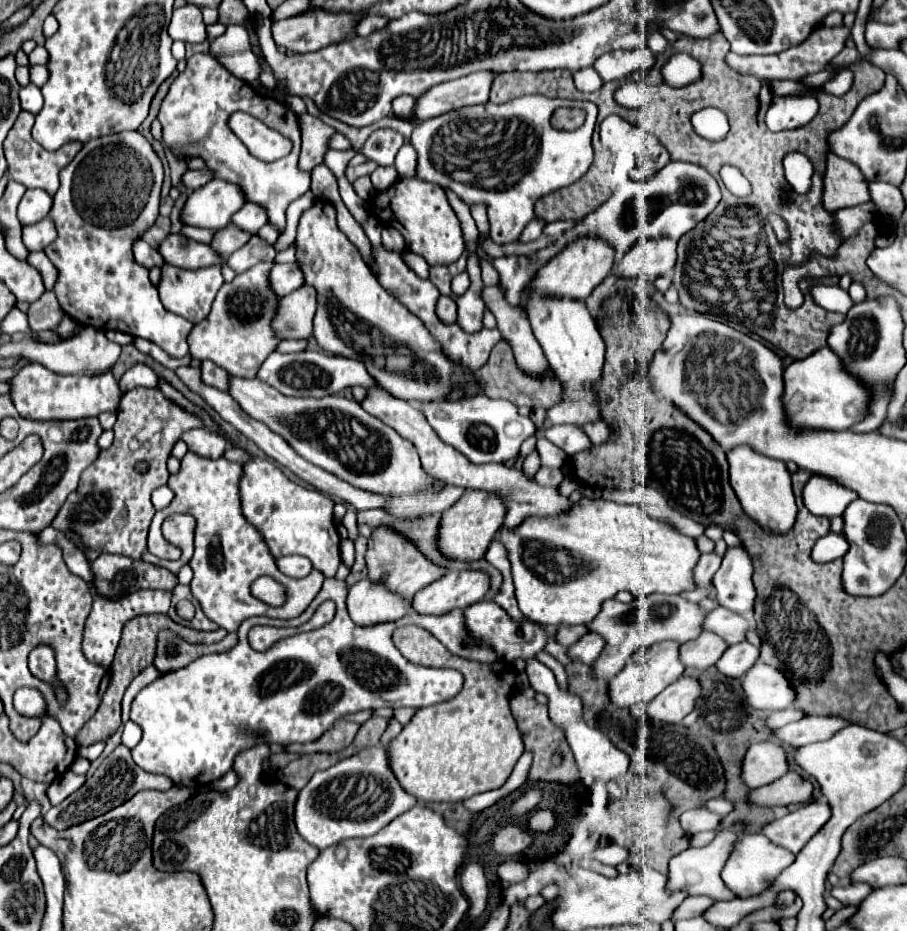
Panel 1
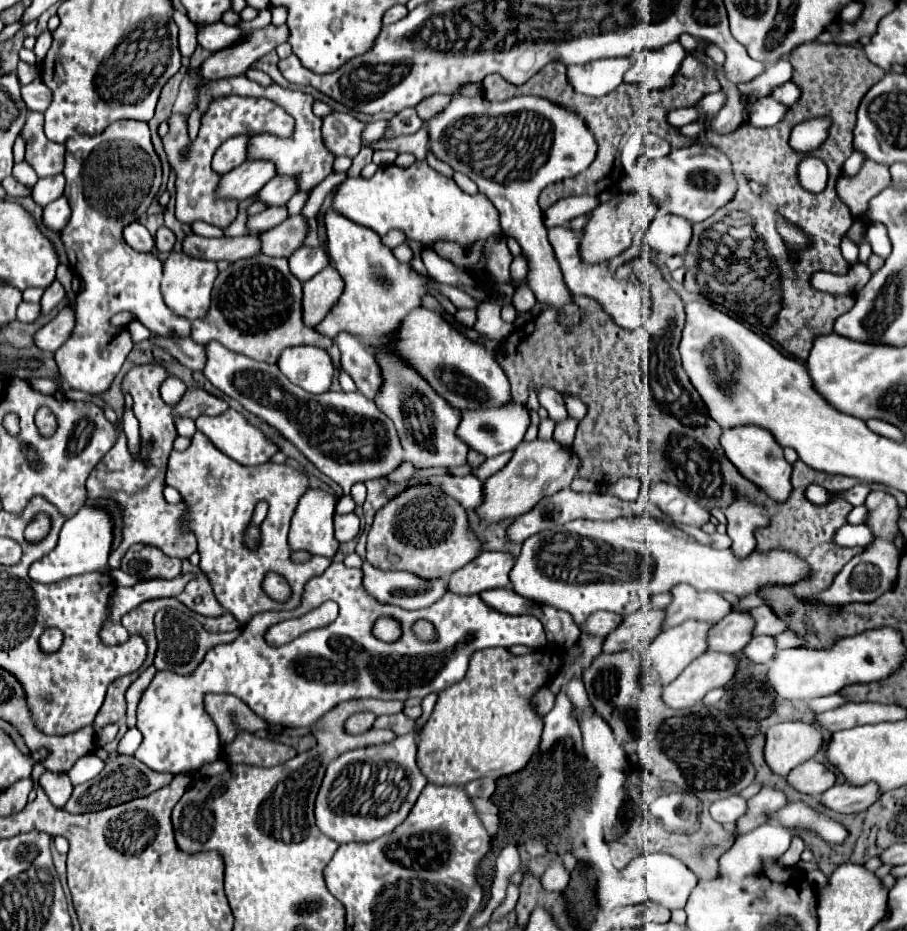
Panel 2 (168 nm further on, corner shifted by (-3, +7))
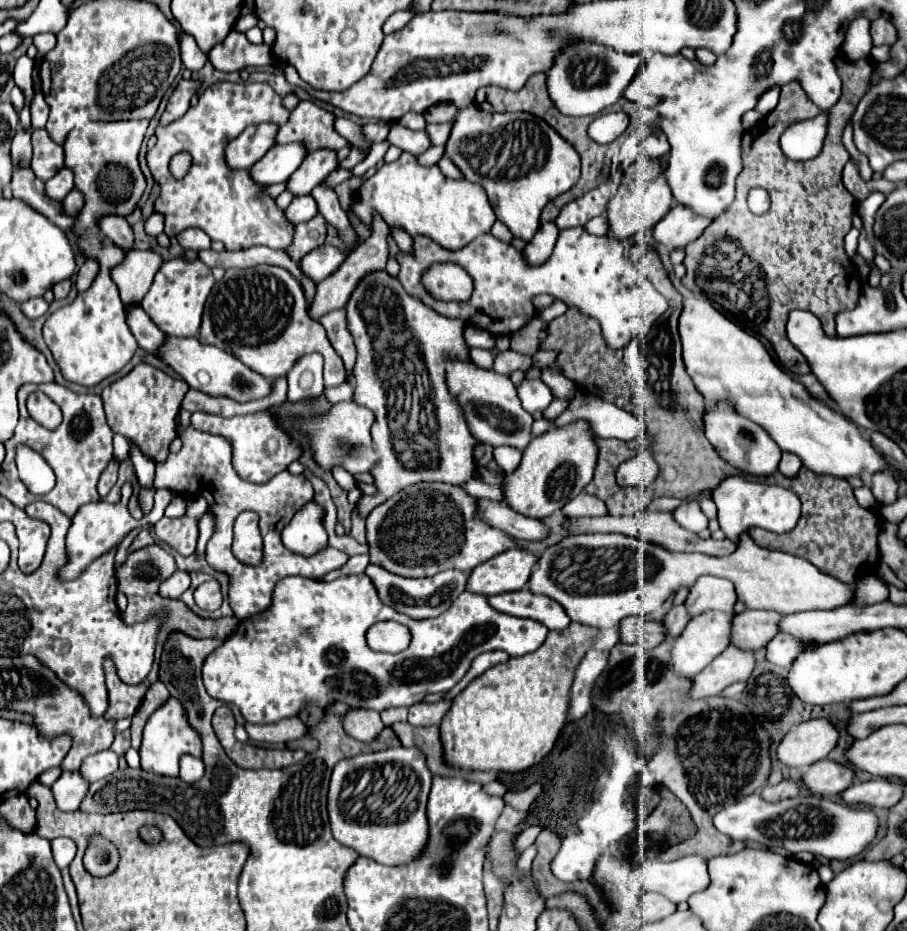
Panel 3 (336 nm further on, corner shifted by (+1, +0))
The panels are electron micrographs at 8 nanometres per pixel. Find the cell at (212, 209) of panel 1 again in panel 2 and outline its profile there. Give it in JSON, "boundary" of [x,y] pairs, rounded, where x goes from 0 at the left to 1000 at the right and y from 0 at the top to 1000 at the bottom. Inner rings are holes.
{"boundary":[[[270,173],[257,184],[244,188],[239,212],[246,216],[266,218],[279,212],[303,188],[303,179],[297,173]]]}

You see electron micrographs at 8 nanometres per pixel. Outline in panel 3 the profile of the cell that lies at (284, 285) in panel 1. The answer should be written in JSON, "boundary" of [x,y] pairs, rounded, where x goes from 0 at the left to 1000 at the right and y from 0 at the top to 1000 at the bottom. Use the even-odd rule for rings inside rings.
{"boundary":[[[356,262],[354,266],[347,266],[347,271],[341,271],[338,275],[332,277],[332,288],[336,294],[343,296],[343,301],[354,303],[363,294],[367,294],[378,281],[380,281],[378,269]]]}

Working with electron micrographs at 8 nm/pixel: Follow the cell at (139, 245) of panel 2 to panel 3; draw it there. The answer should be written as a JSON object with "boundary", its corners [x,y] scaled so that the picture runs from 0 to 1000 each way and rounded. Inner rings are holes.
{"boundary":[[[127,230],[111,232],[109,234],[109,247],[114,253],[122,256],[133,266],[142,266],[147,262],[144,243],[140,241],[140,236],[136,232],[127,232]]]}

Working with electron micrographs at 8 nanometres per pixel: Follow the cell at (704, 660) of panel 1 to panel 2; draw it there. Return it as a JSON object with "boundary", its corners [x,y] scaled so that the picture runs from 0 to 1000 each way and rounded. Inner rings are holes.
{"boundary":[[[806,656],[782,676],[779,697],[793,701],[815,701],[828,684],[828,663],[824,663],[824,656]]]}

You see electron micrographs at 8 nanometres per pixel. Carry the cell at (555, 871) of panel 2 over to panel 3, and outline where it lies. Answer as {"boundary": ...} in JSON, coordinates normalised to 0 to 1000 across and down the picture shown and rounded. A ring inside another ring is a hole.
{"boundary":[[[630,896],[621,902],[616,917],[610,924],[610,937],[621,947],[647,945],[660,922],[660,902],[656,896]]]}

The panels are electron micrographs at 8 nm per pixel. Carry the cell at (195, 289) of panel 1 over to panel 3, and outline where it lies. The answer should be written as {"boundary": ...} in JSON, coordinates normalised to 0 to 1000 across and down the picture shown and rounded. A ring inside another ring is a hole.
{"boundary":[[[191,277],[191,279],[184,279],[180,288],[171,294],[171,301],[162,318],[155,322],[155,331],[184,361],[202,361],[191,357],[204,357],[204,361],[219,361],[224,329],[235,305],[237,301],[235,301],[233,288],[228,288],[222,279],[215,279],[213,284],[204,284],[202,277]]]}

